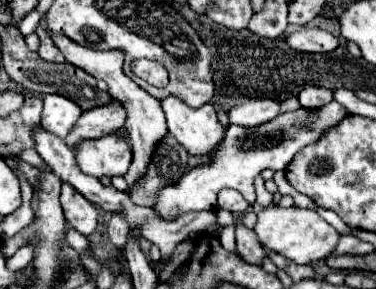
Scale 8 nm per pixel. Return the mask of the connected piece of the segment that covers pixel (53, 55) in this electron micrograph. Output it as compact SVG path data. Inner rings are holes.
M37 28L35 32L37 32L37 36L41 38L39 56L41 56L43 60L47 60L47 62L65 62L65 58L63 58L63 54L61 54L61 50L53 44L53 40L47 36L47 32L45 32L43 28Z

